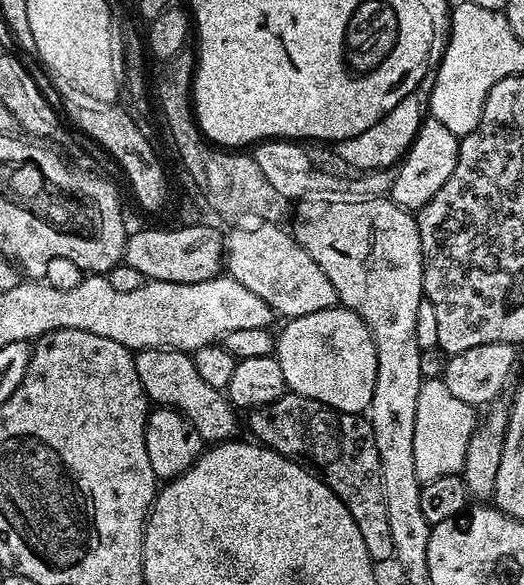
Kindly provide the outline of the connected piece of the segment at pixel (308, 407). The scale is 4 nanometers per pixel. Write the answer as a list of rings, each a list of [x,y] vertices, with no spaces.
[[[287,393],[268,405],[249,408],[250,431],[259,444],[271,447],[286,459],[298,463],[308,471],[313,471],[318,478],[344,501],[344,509],[352,513],[352,521],[356,521],[356,529],[360,529],[360,537],[364,537],[364,549],[368,549],[368,557],[373,562],[394,557],[392,532],[388,526],[388,509],[384,505],[384,489],[380,481],[380,453],[376,453],[376,437],[372,433],[369,418],[352,412],[340,412],[335,408],[296,394]]]

